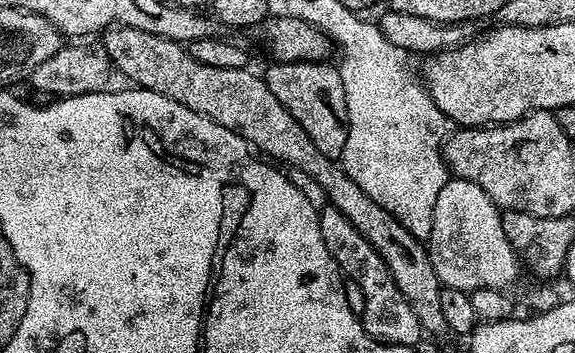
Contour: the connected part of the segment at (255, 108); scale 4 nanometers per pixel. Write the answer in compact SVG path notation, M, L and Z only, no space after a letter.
M120 24L106 29L101 39L103 39L101 47L107 51L112 65L118 71L120 68L131 79L128 81L132 85L160 92L162 96L167 96L173 102L183 104L189 110L233 130L233 134L247 141L252 149L258 150L264 157L272 156L275 160L288 160L291 168L309 173L321 186L326 201L332 207L341 210L345 218L349 218L349 222L361 234L361 238L365 238L365 242L369 242L369 246L373 246L373 250L381 254L389 274L393 274L393 282L397 282L397 290L401 290L409 306L413 306L413 314L417 314L417 322L423 327L424 333L429 337L444 335L447 332L445 317L441 310L441 285L437 274L434 273L433 262L430 261L430 254L424 241L417 239L405 226L401 226L398 218L389 214L389 210L385 210L377 202L373 202L373 198L369 198L369 194L365 194L365 190L361 190L361 186L357 186L357 182L353 182L353 178L349 178L336 161L330 160L325 154L321 154L321 150L317 150L317 146L313 146L313 138L309 138L309 134L301 130L297 118L293 118L293 114L289 114L289 110L285 110L285 106L277 102L273 90L269 90L266 79L260 73L258 76L257 73L251 72L250 67L222 68L213 62L207 61L206 64L203 60L194 60L178 40L161 38L157 34L149 34L145 30Z

